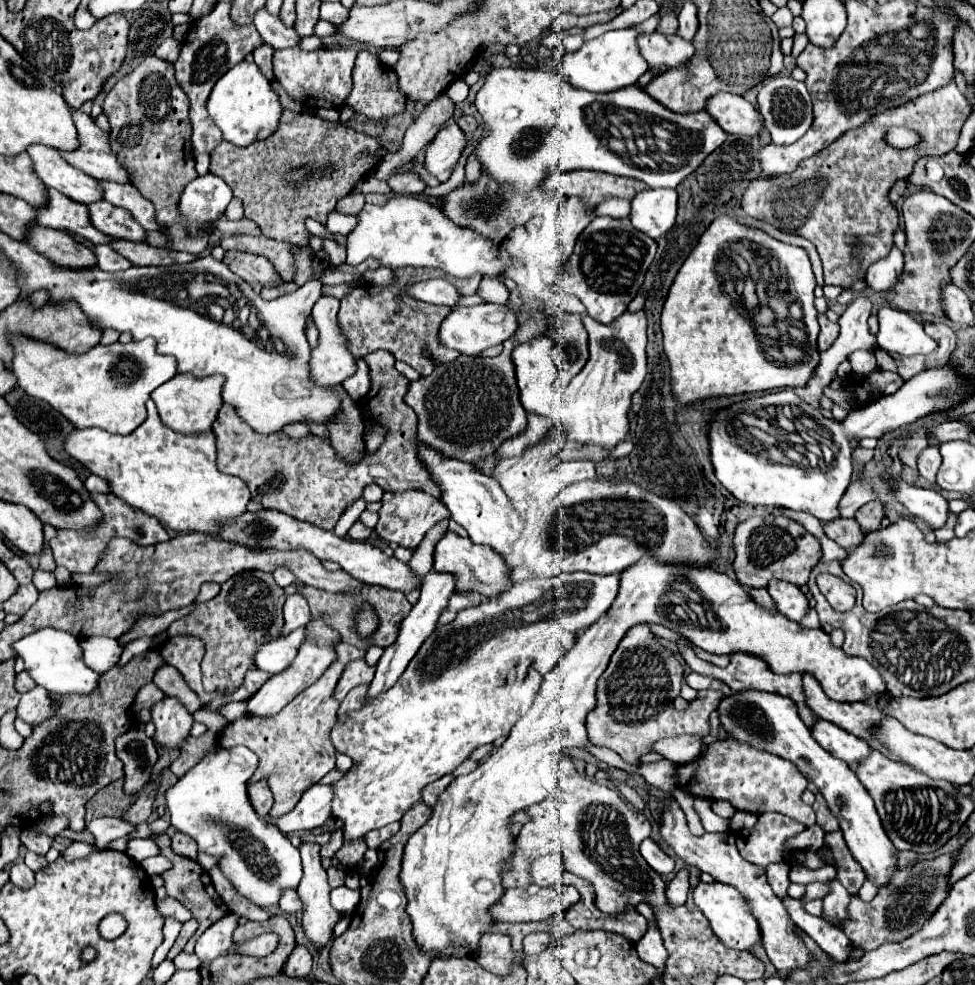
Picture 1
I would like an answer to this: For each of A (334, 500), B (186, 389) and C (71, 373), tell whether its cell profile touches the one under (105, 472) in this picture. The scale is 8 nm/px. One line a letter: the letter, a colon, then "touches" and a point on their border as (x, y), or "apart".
A: touches (226, 472)
B: touches (171, 428)
C: touches (117, 433)

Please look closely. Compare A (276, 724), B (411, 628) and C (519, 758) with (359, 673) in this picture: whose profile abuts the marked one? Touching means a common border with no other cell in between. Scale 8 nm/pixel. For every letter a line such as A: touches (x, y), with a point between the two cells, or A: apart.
A: touches (340, 676)
B: touches (373, 675)
C: apart

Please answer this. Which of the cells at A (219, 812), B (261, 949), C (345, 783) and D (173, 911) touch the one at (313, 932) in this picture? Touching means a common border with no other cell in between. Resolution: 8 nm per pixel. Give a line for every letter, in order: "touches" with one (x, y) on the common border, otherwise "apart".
A: touches (301, 866)
B: apart
C: apart
D: apart

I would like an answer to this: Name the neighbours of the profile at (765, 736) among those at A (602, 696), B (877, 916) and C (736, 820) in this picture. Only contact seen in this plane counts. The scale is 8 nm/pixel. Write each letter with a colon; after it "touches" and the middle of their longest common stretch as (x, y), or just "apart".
A: touches (718, 702)
B: touches (889, 879)
C: apart

